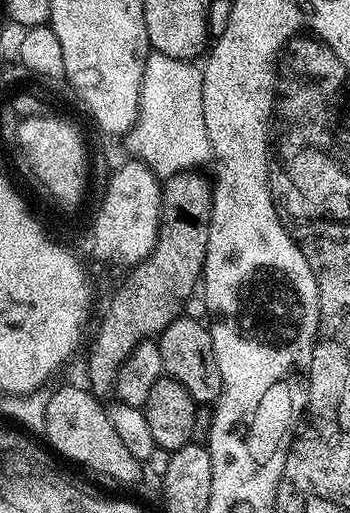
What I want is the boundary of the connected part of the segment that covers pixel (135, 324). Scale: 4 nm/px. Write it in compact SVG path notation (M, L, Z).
M189 172L176 174L163 183L163 206L160 216L160 230L153 250L138 264L127 271L124 283L112 294L104 315L100 318L100 327L96 330L96 339L88 350L87 389L97 396L111 395L116 389L119 370L124 362L140 345L155 339L176 318L185 313L184 305L192 293L197 293L198 283L204 272L206 244L210 236L212 219L212 186L202 175Z

